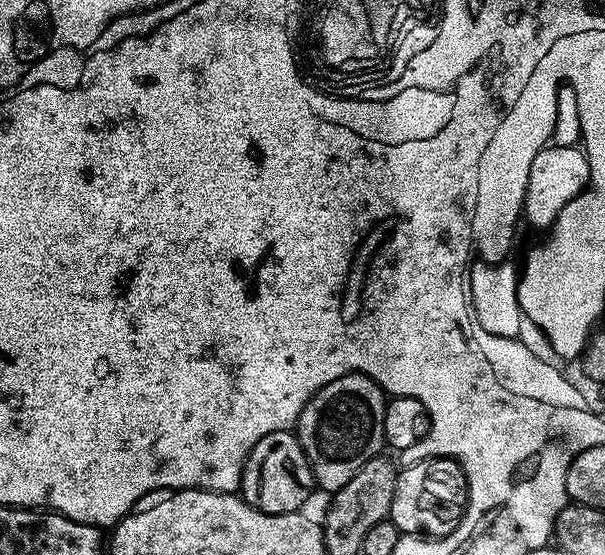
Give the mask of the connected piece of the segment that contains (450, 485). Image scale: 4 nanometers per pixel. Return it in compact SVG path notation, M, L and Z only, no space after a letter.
M446 456L436 459L417 459L414 465L402 468L397 475L395 483L395 499L391 499L391 511L388 520L395 523L395 527L403 535L409 533L422 533L425 539L440 539L447 536L465 518L465 510L469 504L469 484L464 471L456 460Z

